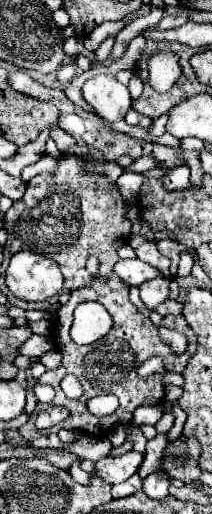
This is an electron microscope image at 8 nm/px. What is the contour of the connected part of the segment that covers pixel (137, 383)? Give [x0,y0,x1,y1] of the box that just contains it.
[18,273,196,439]

